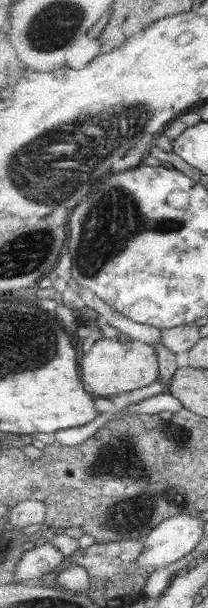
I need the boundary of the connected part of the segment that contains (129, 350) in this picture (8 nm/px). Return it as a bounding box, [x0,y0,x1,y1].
[81,335,162,397]

